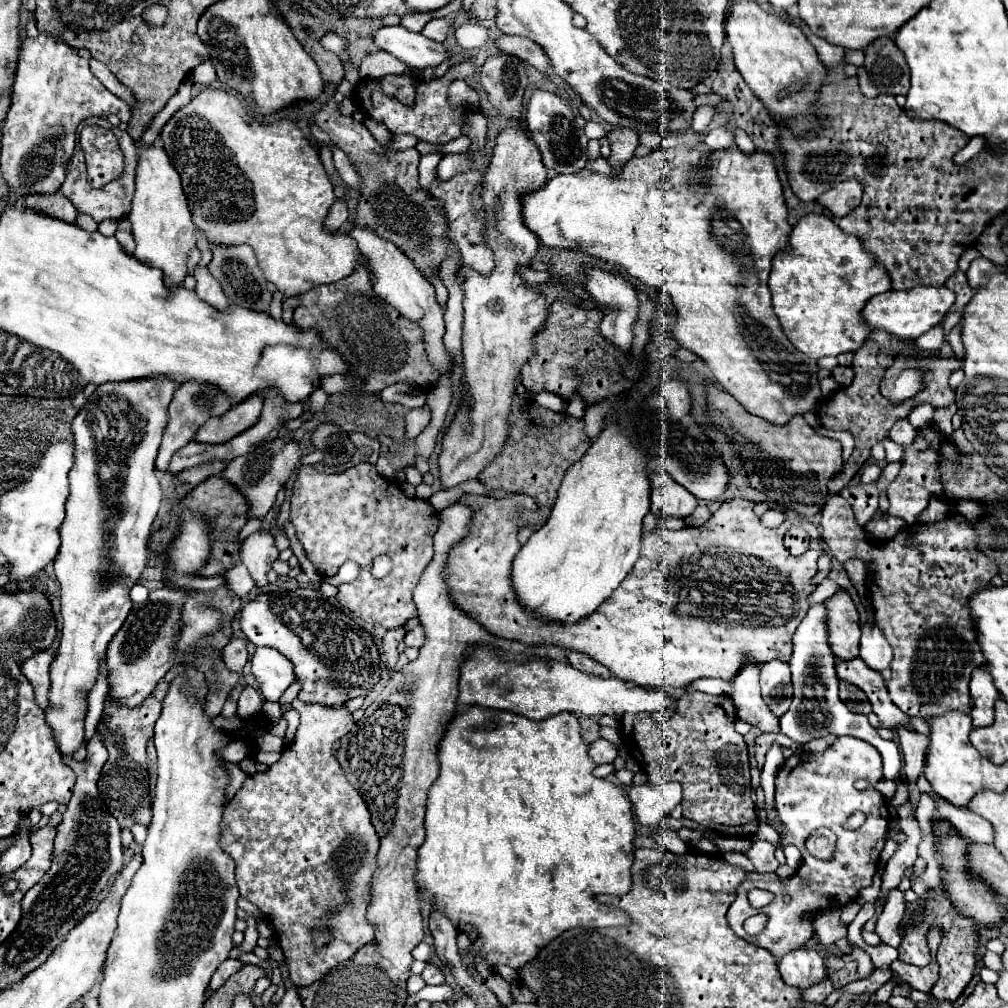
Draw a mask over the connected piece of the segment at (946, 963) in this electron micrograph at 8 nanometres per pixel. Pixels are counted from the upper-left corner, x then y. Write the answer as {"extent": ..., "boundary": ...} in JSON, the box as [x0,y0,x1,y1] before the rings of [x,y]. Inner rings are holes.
{"extent":[898,893,978,1001],"boundary":[[[934,893],[930,899],[924,901],[926,911],[922,915],[920,921],[910,921],[910,925],[904,931],[904,939],[902,945],[898,947],[898,953],[904,963],[912,963],[916,965],[916,951],[918,941],[922,937],[922,933],[928,933],[930,927],[940,927],[942,929],[942,941],[940,941],[940,949],[938,949],[938,963],[940,963],[940,979],[936,981],[936,989],[932,991],[932,995],[938,1001],[956,1001],[960,997],[960,993],[964,991],[966,983],[972,979],[974,967],[976,967],[976,943],[978,943],[978,927],[972,919],[964,917],[958,913],[958,909],[952,905],[952,901],[942,895],[942,893]],[[912,923],[920,923],[920,925],[912,925]]]}

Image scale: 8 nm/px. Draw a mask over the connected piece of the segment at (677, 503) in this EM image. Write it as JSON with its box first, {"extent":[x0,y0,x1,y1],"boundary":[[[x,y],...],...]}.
{"extent":[652,473,698,517],"boundary":[[[654,473],[652,481],[652,513],[656,517],[688,517],[698,505],[698,499],[680,487],[668,473]]]}

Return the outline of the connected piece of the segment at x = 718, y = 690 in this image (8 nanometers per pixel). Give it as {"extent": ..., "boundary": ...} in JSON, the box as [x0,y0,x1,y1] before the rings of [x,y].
{"extent":[686,679,732,695],"boundary":[[[698,679],[690,687],[686,687],[686,691],[688,693],[704,691],[704,693],[710,693],[710,695],[730,695],[732,687],[724,679]]]}

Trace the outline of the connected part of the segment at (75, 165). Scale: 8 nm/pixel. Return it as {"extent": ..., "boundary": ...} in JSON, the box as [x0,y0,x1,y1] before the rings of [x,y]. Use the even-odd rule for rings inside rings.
{"extent":[60,129,138,221],"boundary":[[[116,129],[116,135],[118,135],[118,141],[120,141],[120,149],[124,155],[124,172],[122,175],[100,187],[100,189],[94,189],[90,187],[88,179],[86,179],[86,163],[84,163],[84,153],[82,149],[76,145],[76,151],[74,155],[70,157],[70,161],[66,163],[66,179],[60,187],[62,195],[68,197],[72,201],[72,205],[80,211],[80,213],[86,213],[90,217],[94,217],[94,221],[104,221],[104,219],[120,219],[122,215],[128,215],[130,213],[130,203],[132,203],[132,195],[134,195],[135,190],[135,175],[136,167],[138,162],[138,156],[136,153],[136,145],[132,141],[132,137],[122,131],[122,129]]]}

